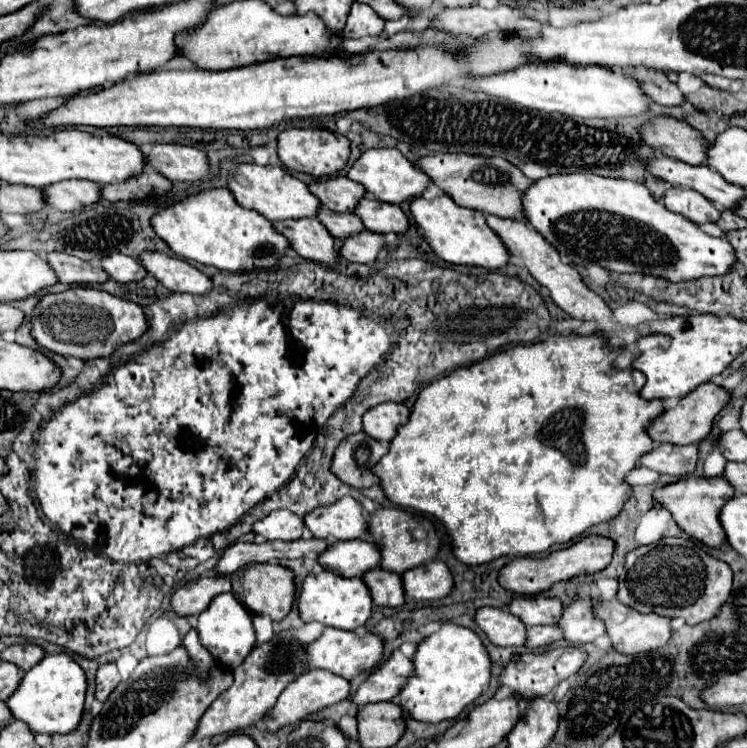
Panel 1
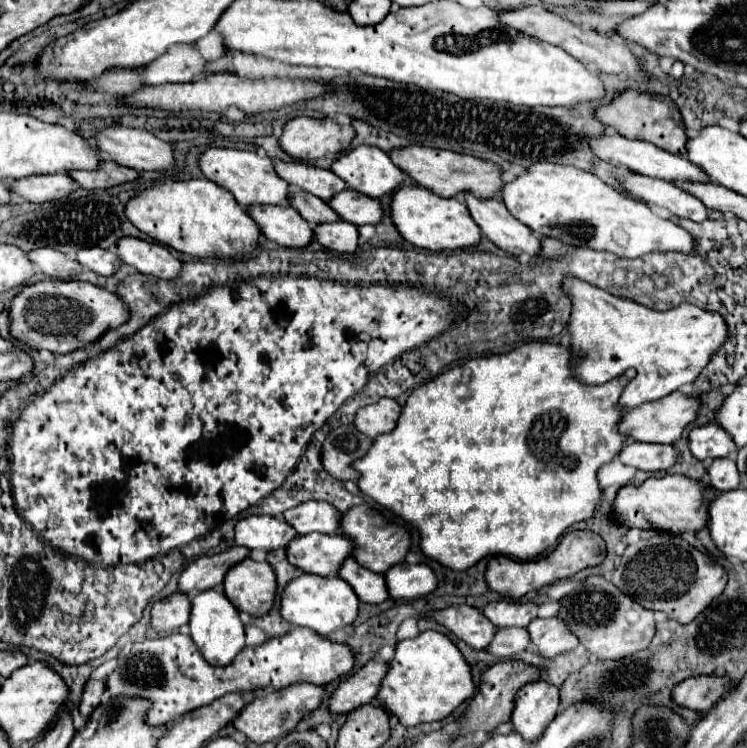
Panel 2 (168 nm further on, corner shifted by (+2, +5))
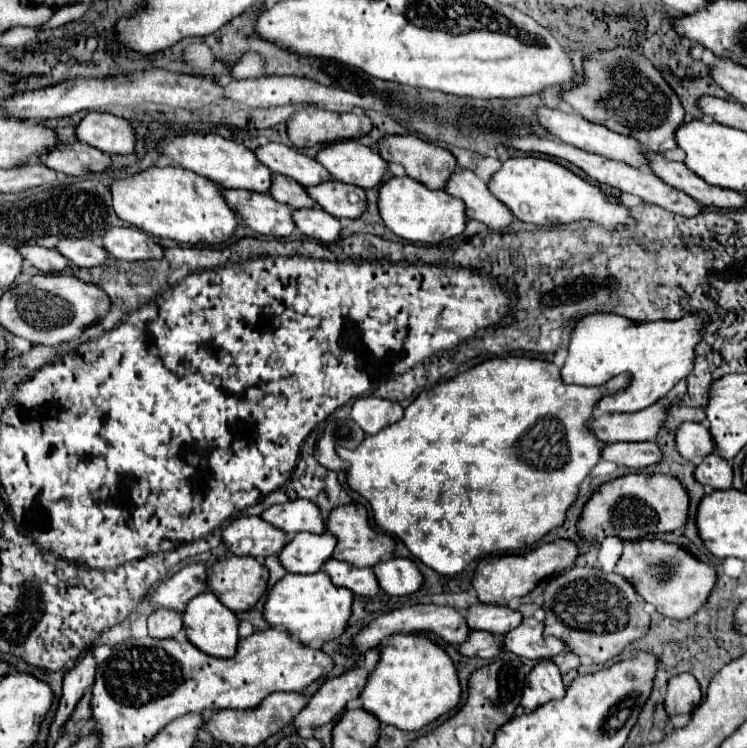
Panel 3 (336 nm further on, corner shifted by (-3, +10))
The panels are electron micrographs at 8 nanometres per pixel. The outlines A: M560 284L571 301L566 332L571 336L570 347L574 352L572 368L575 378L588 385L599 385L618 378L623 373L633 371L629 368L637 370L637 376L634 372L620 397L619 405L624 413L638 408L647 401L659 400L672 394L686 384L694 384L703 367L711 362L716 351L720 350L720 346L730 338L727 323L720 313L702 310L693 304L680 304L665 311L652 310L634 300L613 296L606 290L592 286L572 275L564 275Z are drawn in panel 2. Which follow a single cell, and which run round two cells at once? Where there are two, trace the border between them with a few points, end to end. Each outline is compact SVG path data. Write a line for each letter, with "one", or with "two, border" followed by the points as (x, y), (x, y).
A: one

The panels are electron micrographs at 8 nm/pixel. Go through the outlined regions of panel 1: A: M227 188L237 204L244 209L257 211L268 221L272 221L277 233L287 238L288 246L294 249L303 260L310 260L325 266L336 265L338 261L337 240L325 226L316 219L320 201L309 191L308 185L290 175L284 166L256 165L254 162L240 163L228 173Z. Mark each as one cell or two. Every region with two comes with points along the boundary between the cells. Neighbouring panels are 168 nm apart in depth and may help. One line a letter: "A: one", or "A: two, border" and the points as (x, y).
A: two, border (315, 217), (285, 218), (272, 222)

